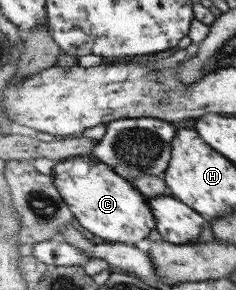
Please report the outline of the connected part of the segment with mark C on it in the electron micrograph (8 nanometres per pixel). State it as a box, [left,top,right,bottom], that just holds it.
[52,153,156,245]

